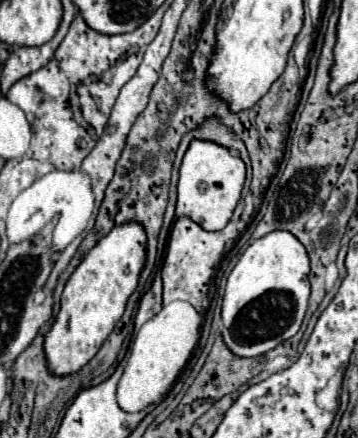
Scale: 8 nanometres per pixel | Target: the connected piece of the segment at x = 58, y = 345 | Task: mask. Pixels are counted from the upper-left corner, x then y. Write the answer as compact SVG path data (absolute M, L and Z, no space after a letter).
M139 222L121 224L105 234L83 258L65 284L61 310L45 336L45 354L49 370L67 376L85 366L111 334L125 312L129 296L135 292L139 274L147 260L147 234Z

